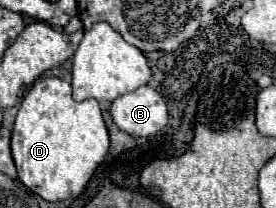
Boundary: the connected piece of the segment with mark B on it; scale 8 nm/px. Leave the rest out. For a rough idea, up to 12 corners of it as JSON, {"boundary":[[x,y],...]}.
{"boundary":[[147,85],[117,97],[113,123],[133,137],[167,125],[163,97]]}

